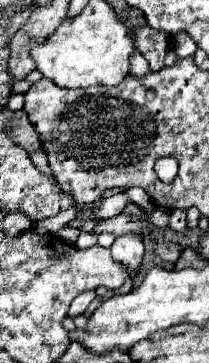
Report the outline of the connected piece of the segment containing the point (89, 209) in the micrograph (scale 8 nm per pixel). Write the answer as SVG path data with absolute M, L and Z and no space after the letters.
M98 200L91 204L82 204L80 206L76 206L78 210L77 218L71 221L67 226L79 228L84 222L95 219L96 213L98 212L98 208L100 208L101 204L102 200Z

